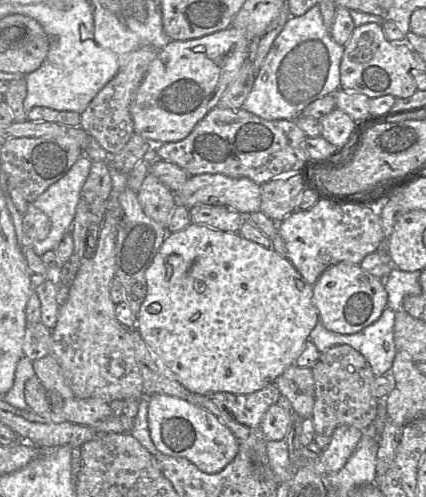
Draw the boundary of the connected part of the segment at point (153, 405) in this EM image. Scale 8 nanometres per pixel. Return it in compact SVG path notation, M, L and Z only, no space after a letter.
M166 394L149 397L148 427L151 439L161 453L185 458L208 474L220 472L237 455L239 442L214 414L186 400Z

